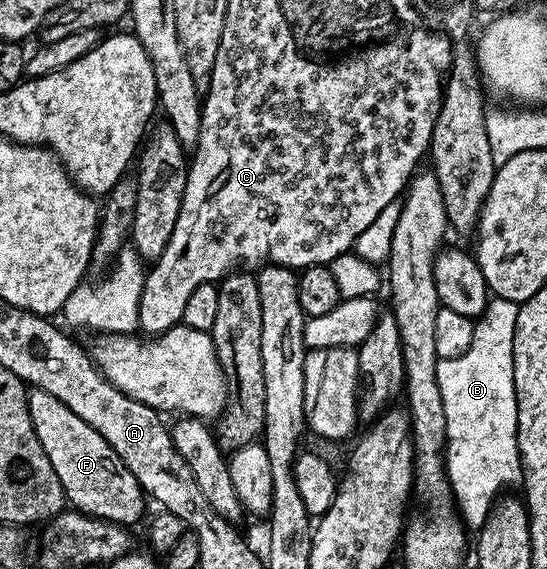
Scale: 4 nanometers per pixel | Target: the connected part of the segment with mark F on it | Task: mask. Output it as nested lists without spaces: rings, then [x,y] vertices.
[[[30,390],[29,412],[31,425],[35,425],[35,437],[39,437],[39,445],[43,445],[43,453],[47,453],[51,461],[51,469],[59,477],[59,485],[63,485],[66,500],[84,515],[90,515],[103,521],[111,521],[122,525],[133,525],[133,522],[145,511],[147,496],[142,491],[139,481],[123,465],[123,461],[107,445],[107,441],[83,417],[75,417],[59,397],[51,397],[51,393]]]

